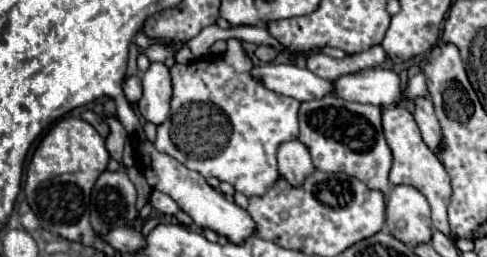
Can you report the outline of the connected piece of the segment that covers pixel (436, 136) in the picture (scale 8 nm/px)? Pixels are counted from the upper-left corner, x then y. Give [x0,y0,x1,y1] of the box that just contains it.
[414,98,442,152]

